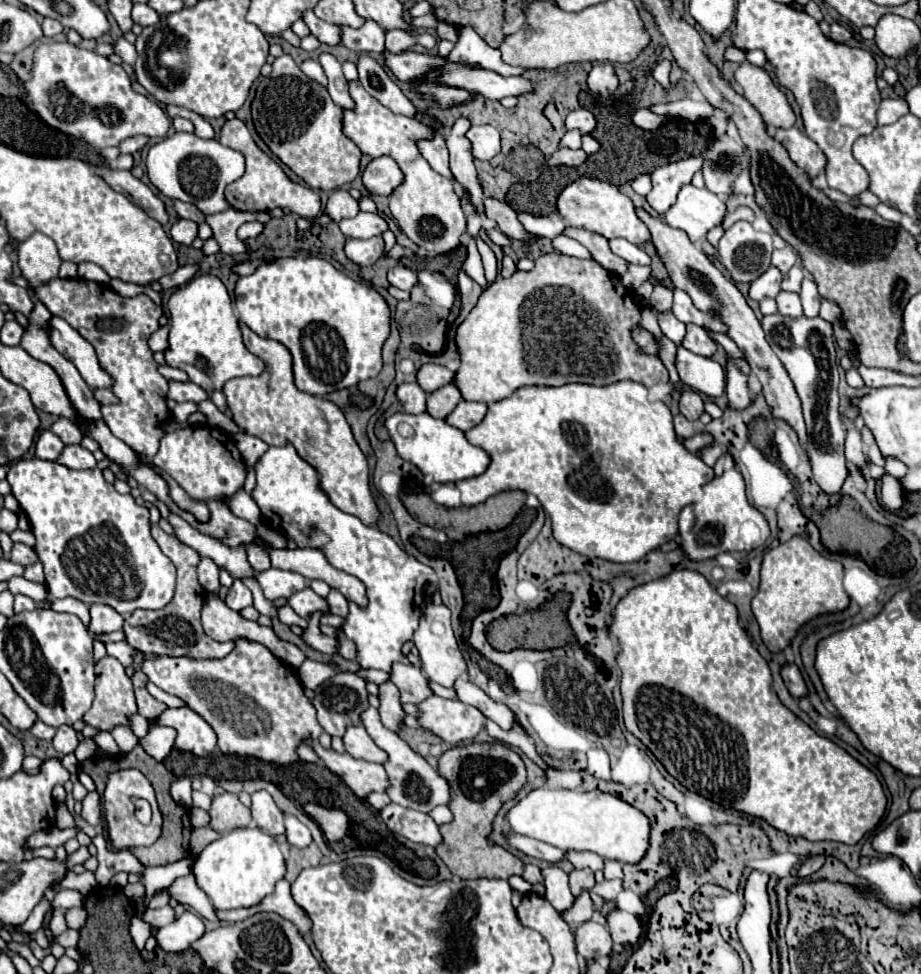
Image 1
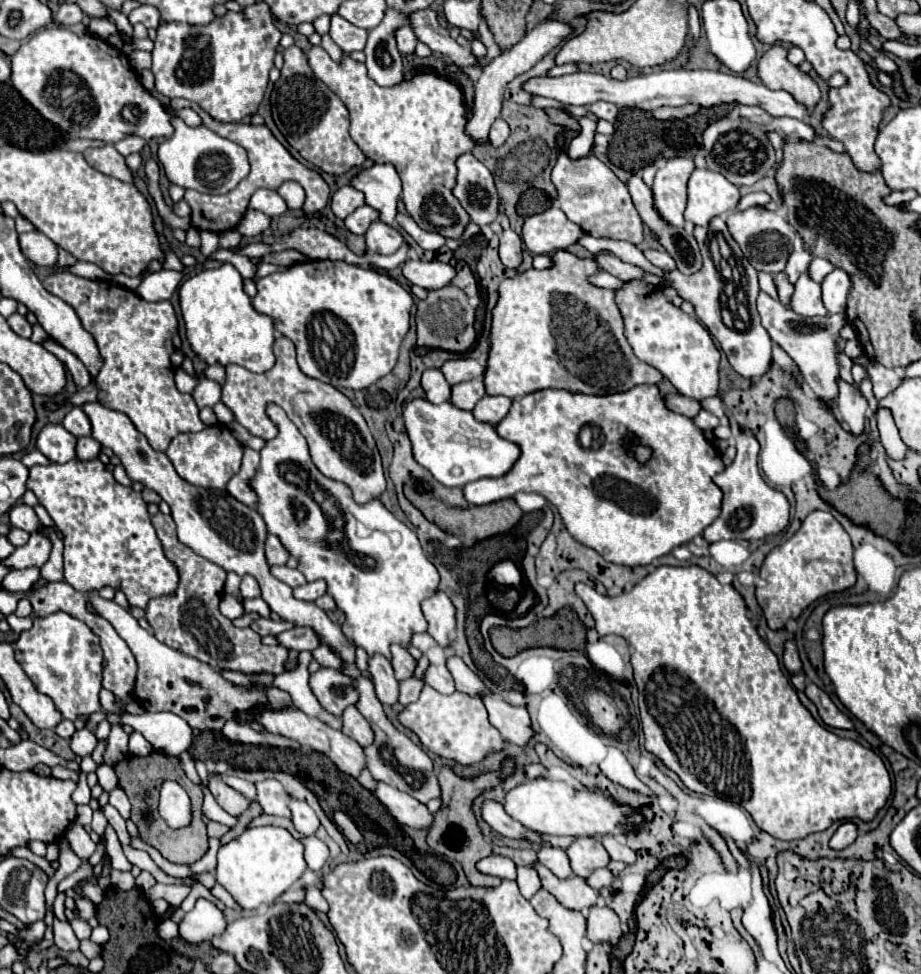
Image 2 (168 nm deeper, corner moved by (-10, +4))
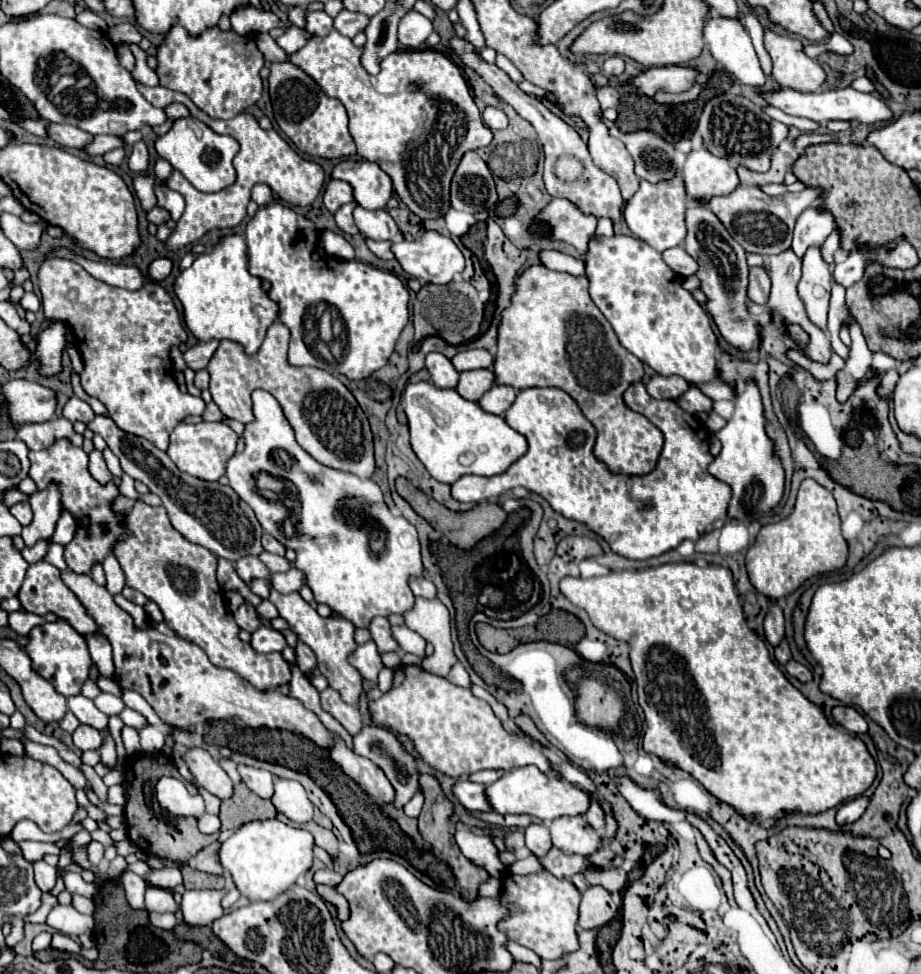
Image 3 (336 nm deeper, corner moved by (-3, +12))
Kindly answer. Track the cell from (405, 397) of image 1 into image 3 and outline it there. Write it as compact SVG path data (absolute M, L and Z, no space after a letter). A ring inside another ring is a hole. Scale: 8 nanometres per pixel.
M430 352L426 356L426 368L430 372L432 384L436 384L438 388L456 388L460 374L454 368L452 360L448 360L444 354Z

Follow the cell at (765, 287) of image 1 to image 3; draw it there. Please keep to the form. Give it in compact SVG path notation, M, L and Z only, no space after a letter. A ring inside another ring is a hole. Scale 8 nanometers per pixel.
M818 206L804 210L796 222L792 250L798 256L804 256L804 252L810 246L824 244L824 240L830 236L834 228L836 228L836 220L828 210L818 208Z

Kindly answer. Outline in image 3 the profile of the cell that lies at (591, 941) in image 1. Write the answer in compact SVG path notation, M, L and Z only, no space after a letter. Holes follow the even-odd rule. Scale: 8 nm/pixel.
M588 886L588 890L582 894L578 924L590 930L600 928L616 916L616 910L618 906L614 904L608 890L604 890L602 886Z

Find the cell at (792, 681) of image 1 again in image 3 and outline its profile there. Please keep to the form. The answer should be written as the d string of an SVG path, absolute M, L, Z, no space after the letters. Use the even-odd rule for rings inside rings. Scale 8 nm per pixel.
M770 600L770 608L764 618L764 632L766 632L766 640L772 646L778 646L780 640L784 638L784 616L782 616L782 608L776 600Z

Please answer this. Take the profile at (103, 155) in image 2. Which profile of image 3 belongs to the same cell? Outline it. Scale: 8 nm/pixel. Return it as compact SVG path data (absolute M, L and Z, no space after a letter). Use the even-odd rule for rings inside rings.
M48 122L46 126L48 136L60 144L60 146L70 146L70 148L82 148L92 140L92 134L76 128L76 126L68 126L68 124L56 124L56 122Z

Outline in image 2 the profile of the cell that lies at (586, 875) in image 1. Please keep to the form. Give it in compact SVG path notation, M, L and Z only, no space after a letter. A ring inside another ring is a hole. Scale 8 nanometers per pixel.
M575 838L575 842L565 852L571 860L573 872L581 878L587 878L597 868L605 868L611 860L603 844L593 838Z

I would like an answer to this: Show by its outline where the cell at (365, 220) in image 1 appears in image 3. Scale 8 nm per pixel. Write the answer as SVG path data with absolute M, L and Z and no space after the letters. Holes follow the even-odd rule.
M350 202L350 204L344 204L344 206L334 214L338 228L340 228L342 232L350 234L350 236L358 234L358 228L356 228L356 224L354 224L354 220L352 220L352 210L354 210L354 208L356 208L356 202Z

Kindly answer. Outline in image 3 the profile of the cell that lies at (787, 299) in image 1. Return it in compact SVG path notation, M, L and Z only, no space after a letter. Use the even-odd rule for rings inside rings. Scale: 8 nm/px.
M812 246L806 250L802 264L802 278L798 282L798 294L806 306L810 320L822 330L826 330L826 318L828 318L832 268L834 264L828 264L822 258L820 246Z

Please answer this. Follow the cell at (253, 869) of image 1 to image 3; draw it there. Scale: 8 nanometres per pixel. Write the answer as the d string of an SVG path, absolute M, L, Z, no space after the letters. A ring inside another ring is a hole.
M256 820L240 826L226 836L220 846L220 864L232 874L232 880L248 900L274 900L294 886L298 876L310 870L314 860L314 836L292 828L280 820Z

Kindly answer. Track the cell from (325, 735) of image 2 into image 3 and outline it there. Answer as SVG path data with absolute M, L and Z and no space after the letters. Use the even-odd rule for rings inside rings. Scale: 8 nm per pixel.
M72 570L60 572L62 582L76 594L76 598L84 604L86 612L94 618L98 630L108 636L114 648L114 666L116 666L116 682L122 688L136 690L154 712L174 728L190 728L214 720L230 720L238 716L250 728L278 728L290 730L310 738L314 744L322 748L330 748L334 744L330 730L318 720L318 716L304 708L300 700L288 698L280 690L258 692L246 680L236 676L236 672L214 666L206 652L196 644L190 644L178 636L164 636L156 628L136 630L132 624L132 616L114 604L112 594L96 584L88 574L76 574Z

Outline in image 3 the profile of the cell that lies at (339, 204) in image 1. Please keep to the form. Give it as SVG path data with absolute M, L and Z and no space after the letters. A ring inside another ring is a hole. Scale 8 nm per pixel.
M330 180L326 190L324 190L324 206L334 214L342 204L352 202L352 186L348 182L340 182L340 180Z

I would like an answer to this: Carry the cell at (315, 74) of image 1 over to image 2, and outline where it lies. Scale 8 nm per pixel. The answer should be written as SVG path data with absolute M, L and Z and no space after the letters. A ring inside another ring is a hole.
M313 46L307 52L309 64L319 80L323 80L347 106L351 114L351 138L357 142L357 146L363 150L367 158L373 162L389 162L397 168L401 180L403 180L403 202L411 218L417 222L421 230L435 232L443 238L457 240L465 232L465 226L469 224L469 216L465 208L459 204L459 200L453 196L453 186L455 186L455 158L463 152L469 152L475 144L473 140L465 134L465 104L463 104L463 94L461 88L441 76L435 74L417 74L409 80L403 80L401 84L393 88L381 88L367 76L367 68L361 62L355 62L345 54L341 64L335 64L329 54L321 46Z

